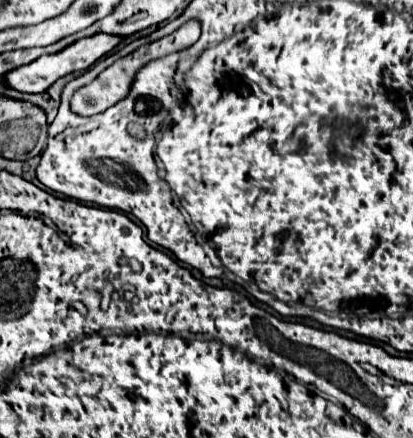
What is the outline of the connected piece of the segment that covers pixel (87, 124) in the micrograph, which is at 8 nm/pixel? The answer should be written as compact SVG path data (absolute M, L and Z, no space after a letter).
M176 53L144 65L132 83L128 97L94 117L74 115L74 111L70 111L70 99L72 89L80 89L82 85L94 81L96 65L72 79L62 91L62 103L48 129L48 145L42 153L36 175L46 187L70 199L132 213L148 229L150 241L170 249L182 263L202 271L204 277L224 277L224 271L210 263L204 249L196 243L194 233L188 231L184 217L172 203L168 183L158 177L158 165L152 153L154 133L160 131L164 117L168 115L168 107L172 107L170 89L174 85L174 75Z

